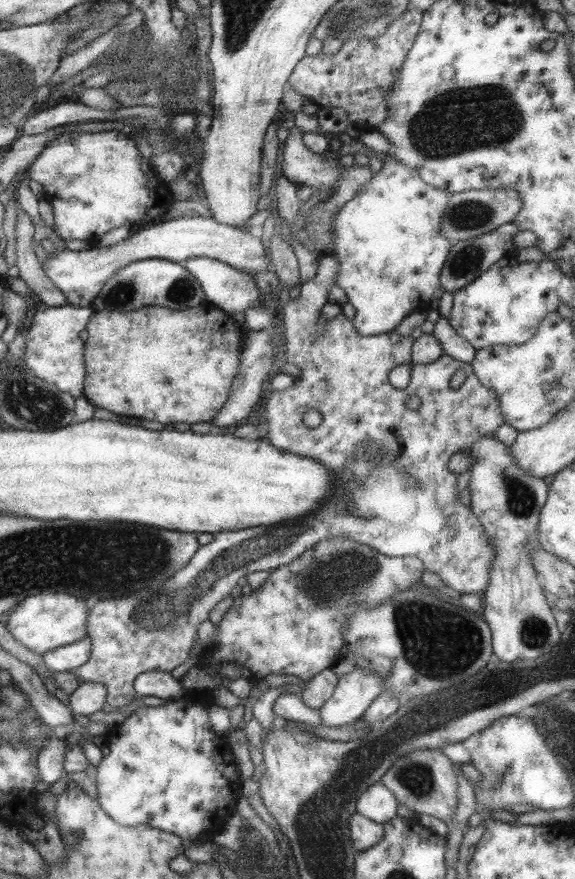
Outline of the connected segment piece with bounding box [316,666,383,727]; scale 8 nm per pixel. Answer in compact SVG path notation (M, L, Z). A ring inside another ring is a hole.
M355 666L352 671L338 678L332 695L316 711L319 712L319 719L325 727L349 725L359 719L375 696L382 692L382 680L376 672L368 670L364 673L362 668Z

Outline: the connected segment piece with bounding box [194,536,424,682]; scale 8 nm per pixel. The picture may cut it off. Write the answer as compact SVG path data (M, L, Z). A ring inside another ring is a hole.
M344 536L324 538L315 544L315 546L305 550L303 554L294 558L291 562L282 564L271 570L270 576L267 577L267 581L263 582L261 589L253 589L249 596L241 596L238 600L233 601L233 604L231 604L228 610L223 614L221 621L215 626L216 633L214 640L206 645L204 652L201 652L201 656L194 666L198 669L203 669L217 682L220 682L221 678L223 678L223 680L244 678L253 682L263 679L267 674L293 674L293 676L298 676L302 680L301 682L308 681L313 675L316 675L317 672L333 666L341 657L340 649L342 646L345 646L342 639L342 632L345 631L347 620L351 618L351 614L355 612L355 608L359 606L359 603L363 603L365 610L371 610L371 608L375 608L375 606L383 602L383 600L387 600L389 596L393 596L393 594L397 594L397 592L403 592L403 590L408 590L411 584L419 582L423 571L423 563L416 556L385 556L384 554L379 554L366 544L365 546L359 546L359 544Z

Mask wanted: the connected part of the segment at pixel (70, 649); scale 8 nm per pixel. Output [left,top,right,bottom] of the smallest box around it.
[42,636,91,672]

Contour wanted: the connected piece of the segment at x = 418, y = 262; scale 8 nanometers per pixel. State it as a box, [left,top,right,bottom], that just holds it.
[328,154,452,336]

